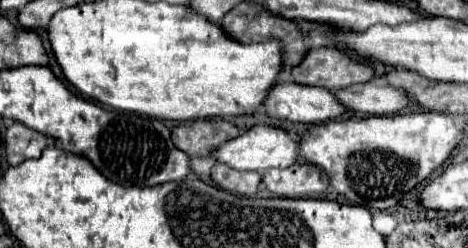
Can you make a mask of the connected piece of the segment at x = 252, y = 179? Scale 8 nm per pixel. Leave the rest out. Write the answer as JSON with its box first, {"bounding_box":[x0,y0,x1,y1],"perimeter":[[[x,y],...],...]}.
{"bounding_box":[211,164,261,196],"perimeter":[[[215,164],[211,178],[219,188],[239,196],[255,196],[261,184],[259,172],[241,172],[223,164]]]}

